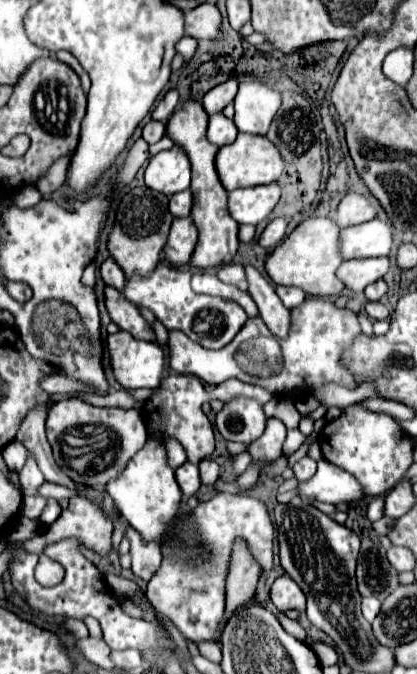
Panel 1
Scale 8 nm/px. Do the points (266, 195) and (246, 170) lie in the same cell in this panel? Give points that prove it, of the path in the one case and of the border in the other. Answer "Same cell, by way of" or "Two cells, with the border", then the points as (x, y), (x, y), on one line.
Two cells, with the border (228, 193), (232, 192), (233, 190), (236, 190), (237, 188), (246, 188), (277, 183)

